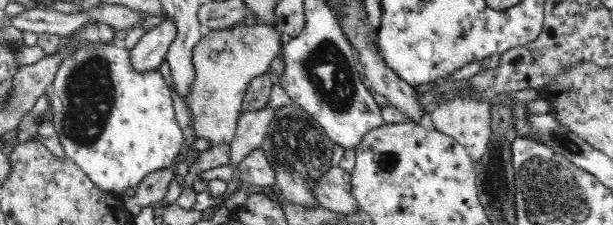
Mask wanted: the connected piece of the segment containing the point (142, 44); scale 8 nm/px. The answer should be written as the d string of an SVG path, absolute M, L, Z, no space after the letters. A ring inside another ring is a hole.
M168 18L163 24L144 34L129 51L130 69L136 74L159 72L162 65L167 62L167 53L174 38L176 29Z

